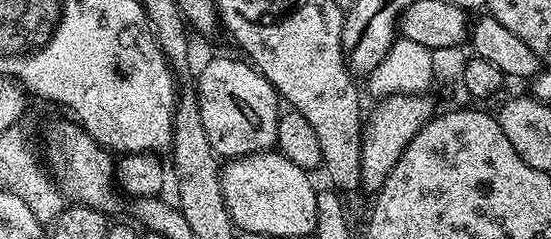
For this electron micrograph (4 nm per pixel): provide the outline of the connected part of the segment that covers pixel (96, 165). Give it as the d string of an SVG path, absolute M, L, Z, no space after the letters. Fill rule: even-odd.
M72 119L61 120L45 132L45 156L48 171L70 201L112 214L122 197L115 187L115 160L108 148L96 144L88 132ZM118 196L118 197L117 197ZM121 199L121 200L120 200Z

